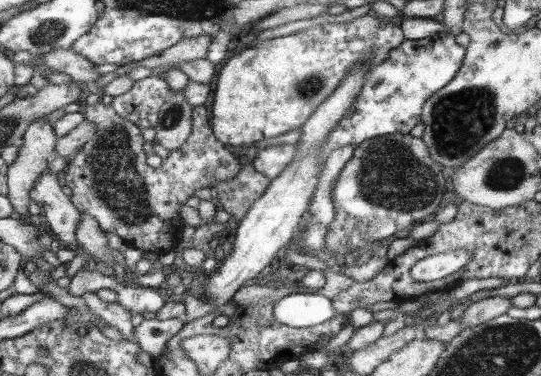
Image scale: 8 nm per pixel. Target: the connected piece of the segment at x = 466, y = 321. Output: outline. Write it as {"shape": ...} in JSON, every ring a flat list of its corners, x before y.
{"shape":[[490,296,477,302,472,302,460,317,460,324,463,329,469,329,476,325,490,321,496,317,503,316,512,307,508,297]]}

